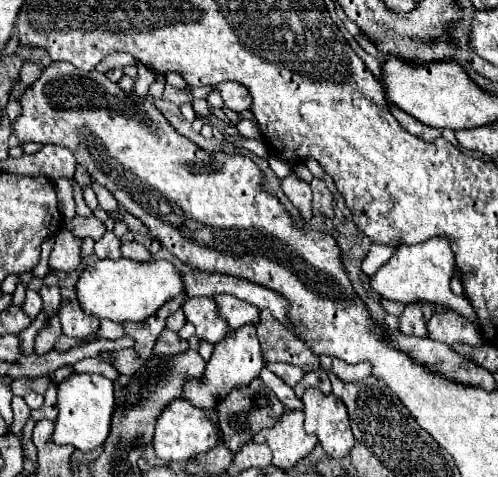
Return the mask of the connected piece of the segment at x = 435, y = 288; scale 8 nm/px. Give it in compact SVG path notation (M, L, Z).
M434 236L420 244L400 246L398 252L372 276L370 284L372 284L374 292L378 292L382 298L388 298L388 300L396 300L396 302L404 302L404 304L410 304L416 300L426 300L432 304L448 306L448 308L460 312L466 320L480 329L470 300L456 296L450 290L450 278L454 276L454 270L456 270L456 260L454 260L454 252L452 252L448 240L444 240L444 236L438 236L438 238Z

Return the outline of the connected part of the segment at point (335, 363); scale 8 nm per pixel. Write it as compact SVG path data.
M320 356L320 368L334 372L336 378L346 380L350 384L360 382L360 380L364 380L364 378L370 376L370 364L368 362L348 364L348 362L338 360L338 358L332 358L332 356Z

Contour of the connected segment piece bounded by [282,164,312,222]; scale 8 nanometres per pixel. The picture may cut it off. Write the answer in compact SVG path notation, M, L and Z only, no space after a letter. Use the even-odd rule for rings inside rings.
M290 164L290 166L292 166L292 170L282 180L282 190L292 200L292 204L300 210L302 218L308 222L312 218L312 192L310 192L310 186L296 176L296 172L294 172L296 164Z

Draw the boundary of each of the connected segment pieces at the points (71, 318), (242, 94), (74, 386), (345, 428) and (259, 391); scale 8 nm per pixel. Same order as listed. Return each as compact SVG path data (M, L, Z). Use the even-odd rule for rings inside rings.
M62 300L58 318L62 324L62 334L70 338L88 338L100 328L100 320L96 320L96 316L86 316L80 312L78 300Z
M222 82L218 86L222 98L224 98L224 104L230 108L230 110L236 110L236 112L244 112L244 110L250 110L250 102L252 98L248 98L248 90L242 86L242 84L232 84L232 82Z
M70 374L58 386L58 418L52 440L56 444L70 444L82 452L100 448L108 438L114 414L114 384L98 374Z
M308 388L302 396L302 402L306 414L304 430L318 438L328 456L348 456L354 446L354 436L344 402L340 402L334 394L322 394L316 388Z
M256 376L250 384L246 384L244 388L234 388L232 392L228 392L228 396L224 396L224 400L220 400L220 404L216 404L214 408L216 416L218 416L218 426L222 428L226 446L230 448L232 454L236 454L244 444L248 444L260 430L270 428L282 414L284 414L284 406L280 404L280 400L276 398L276 394L264 386L264 382Z

